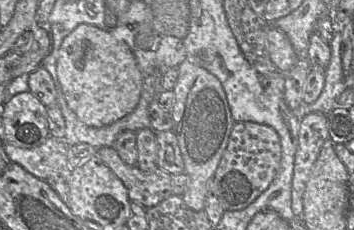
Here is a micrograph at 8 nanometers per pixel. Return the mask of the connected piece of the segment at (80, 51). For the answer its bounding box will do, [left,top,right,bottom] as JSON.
[56,24,143,127]

